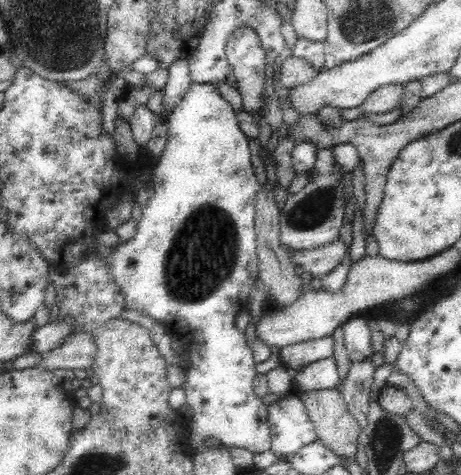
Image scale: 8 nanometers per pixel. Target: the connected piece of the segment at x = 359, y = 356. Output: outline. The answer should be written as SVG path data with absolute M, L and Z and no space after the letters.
M362 316L354 317L343 325L343 336L343 343L353 364L373 356L371 331L367 320Z

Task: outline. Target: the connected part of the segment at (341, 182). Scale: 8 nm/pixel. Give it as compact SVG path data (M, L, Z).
M330 148L316 150L315 175L309 177L308 184L301 191L288 193L287 201L281 209L279 239L284 248L294 251L310 250L338 240L350 200L350 194L346 190L346 174L336 163Z

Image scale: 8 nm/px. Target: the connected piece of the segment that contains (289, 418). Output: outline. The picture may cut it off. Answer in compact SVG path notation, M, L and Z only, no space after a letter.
M291 392L271 402L267 417L271 449L278 458L294 455L302 447L318 440L317 427L307 413L304 401L296 393Z

